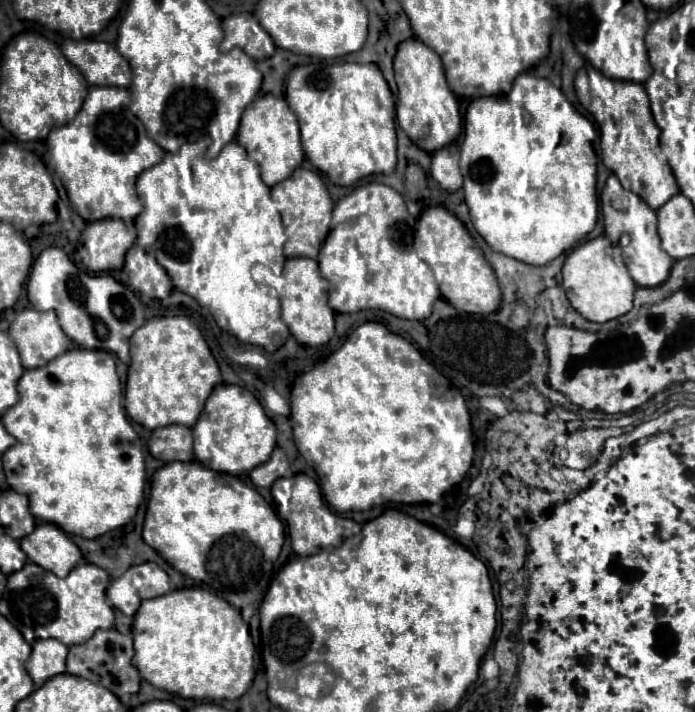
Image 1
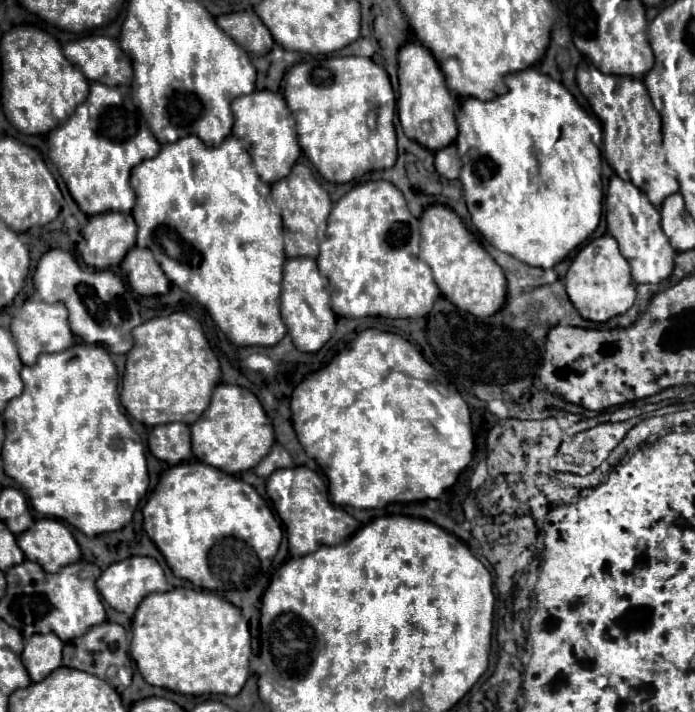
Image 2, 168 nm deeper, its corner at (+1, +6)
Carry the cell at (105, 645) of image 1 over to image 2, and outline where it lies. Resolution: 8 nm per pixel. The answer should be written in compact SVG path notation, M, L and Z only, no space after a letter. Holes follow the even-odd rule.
M103 622L99 626L93 626L93 630L85 632L81 638L73 638L71 642L64 643L63 664L99 676L101 680L109 682L113 688L121 686L125 688L131 684L131 660L127 650L129 650L129 640L125 628L113 622Z

